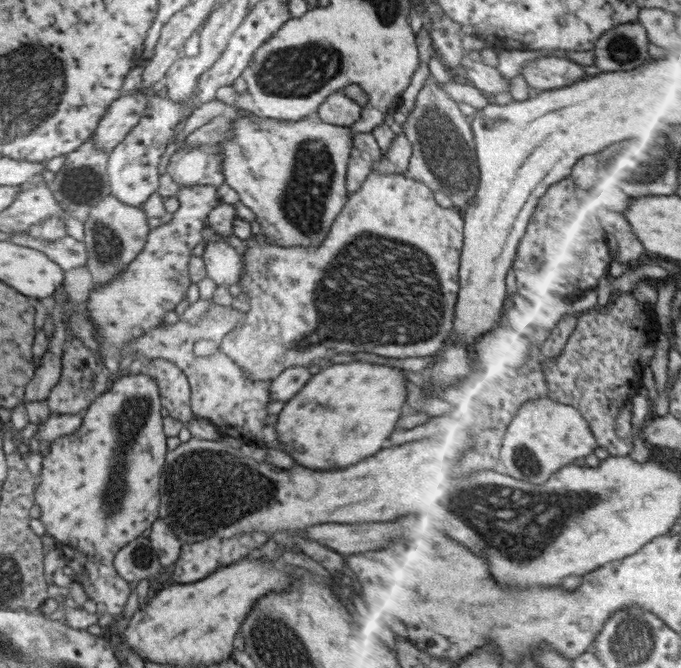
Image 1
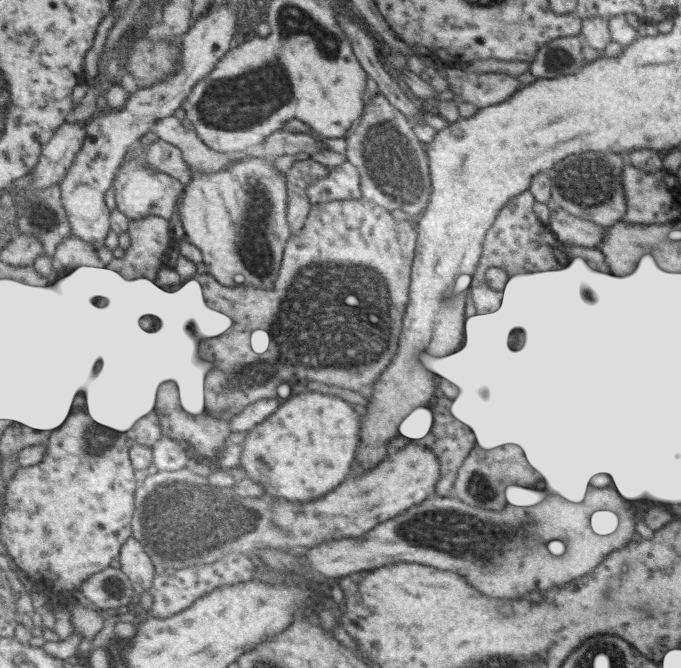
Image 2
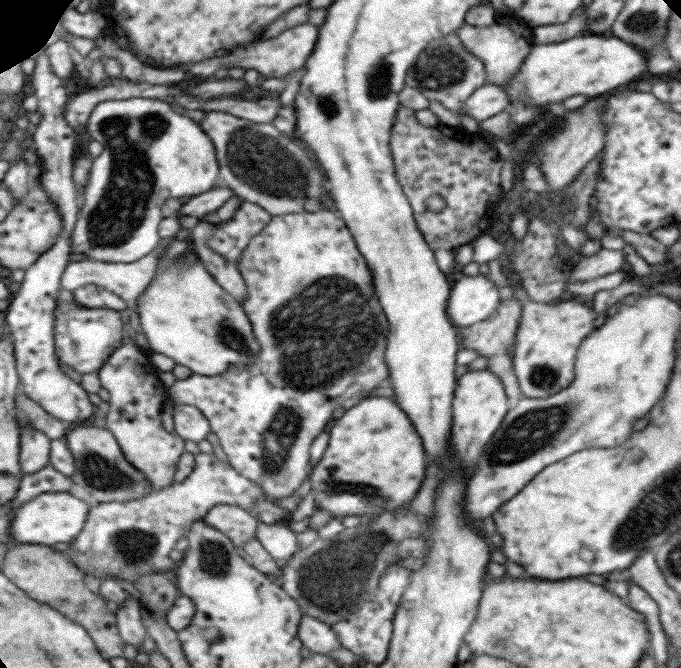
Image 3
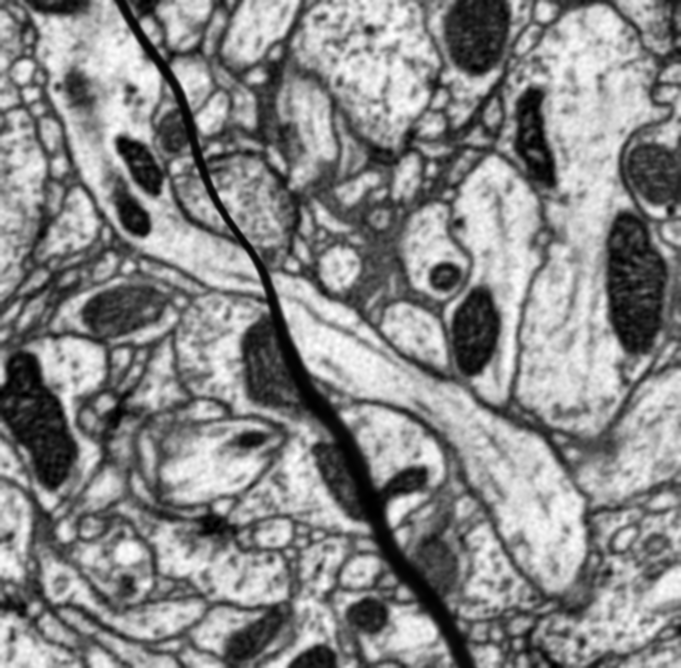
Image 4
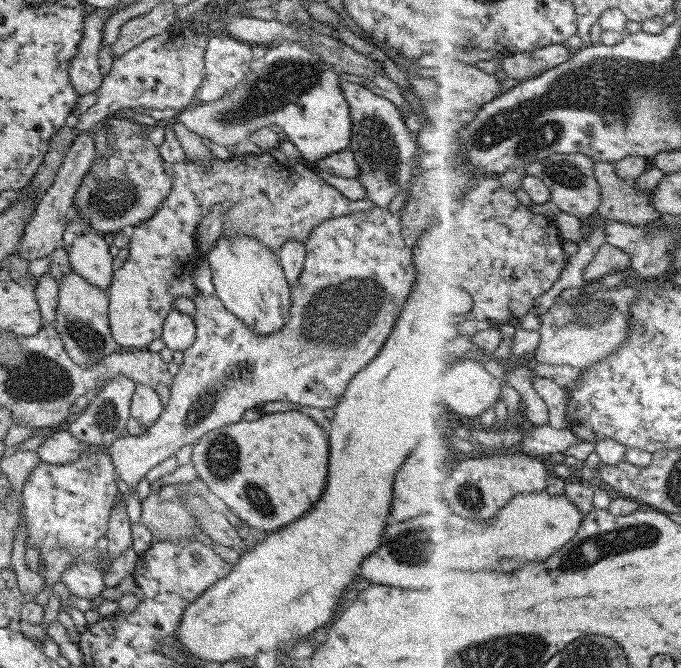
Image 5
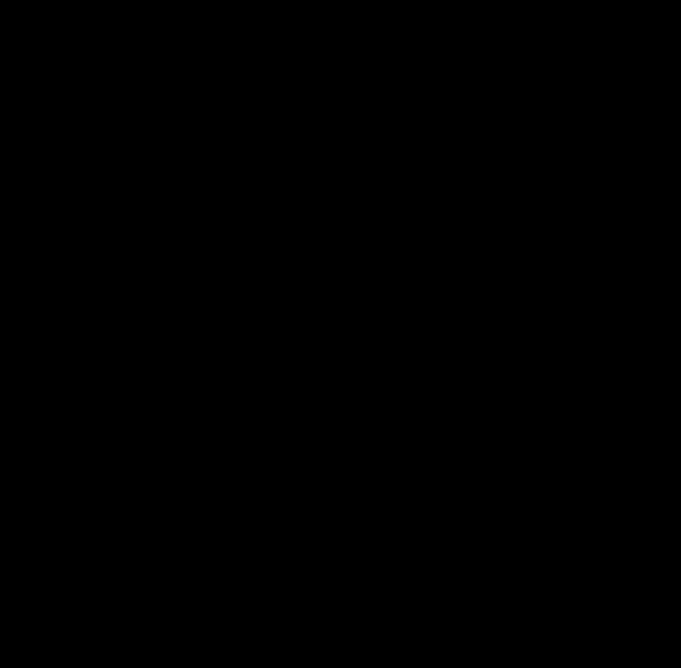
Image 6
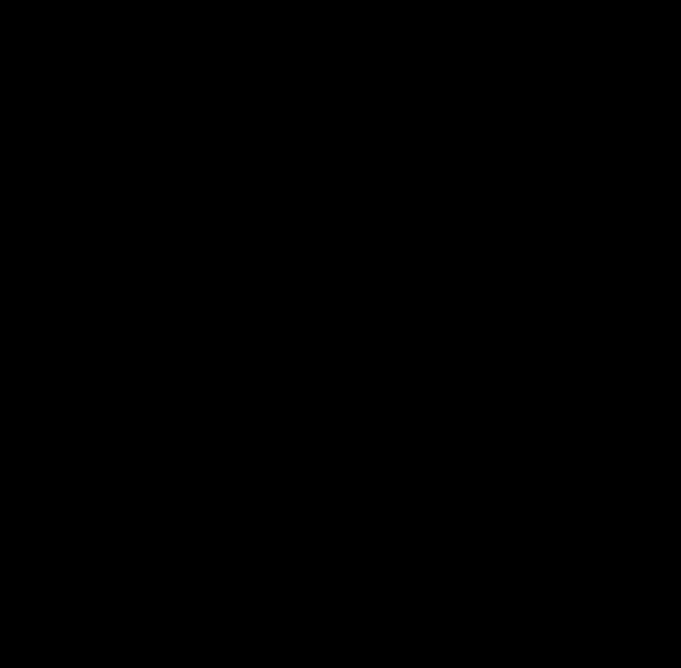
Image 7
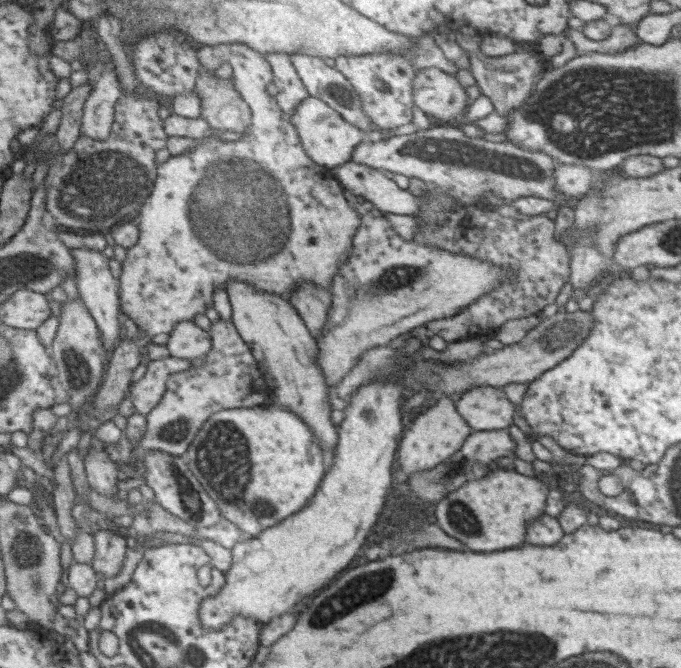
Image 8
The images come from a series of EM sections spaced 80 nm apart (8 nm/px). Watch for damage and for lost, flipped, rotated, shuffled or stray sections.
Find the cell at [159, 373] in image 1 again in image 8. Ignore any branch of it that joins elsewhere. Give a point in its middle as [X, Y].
[151, 389]

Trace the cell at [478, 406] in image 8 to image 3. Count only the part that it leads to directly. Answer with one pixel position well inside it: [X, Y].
[473, 300]

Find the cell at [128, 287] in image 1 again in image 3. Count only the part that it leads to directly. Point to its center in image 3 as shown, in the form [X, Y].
[130, 377]

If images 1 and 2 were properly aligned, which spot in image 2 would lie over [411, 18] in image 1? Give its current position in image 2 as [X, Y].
[361, 46]

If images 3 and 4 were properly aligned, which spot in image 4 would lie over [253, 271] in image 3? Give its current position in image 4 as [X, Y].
[195, 385]

